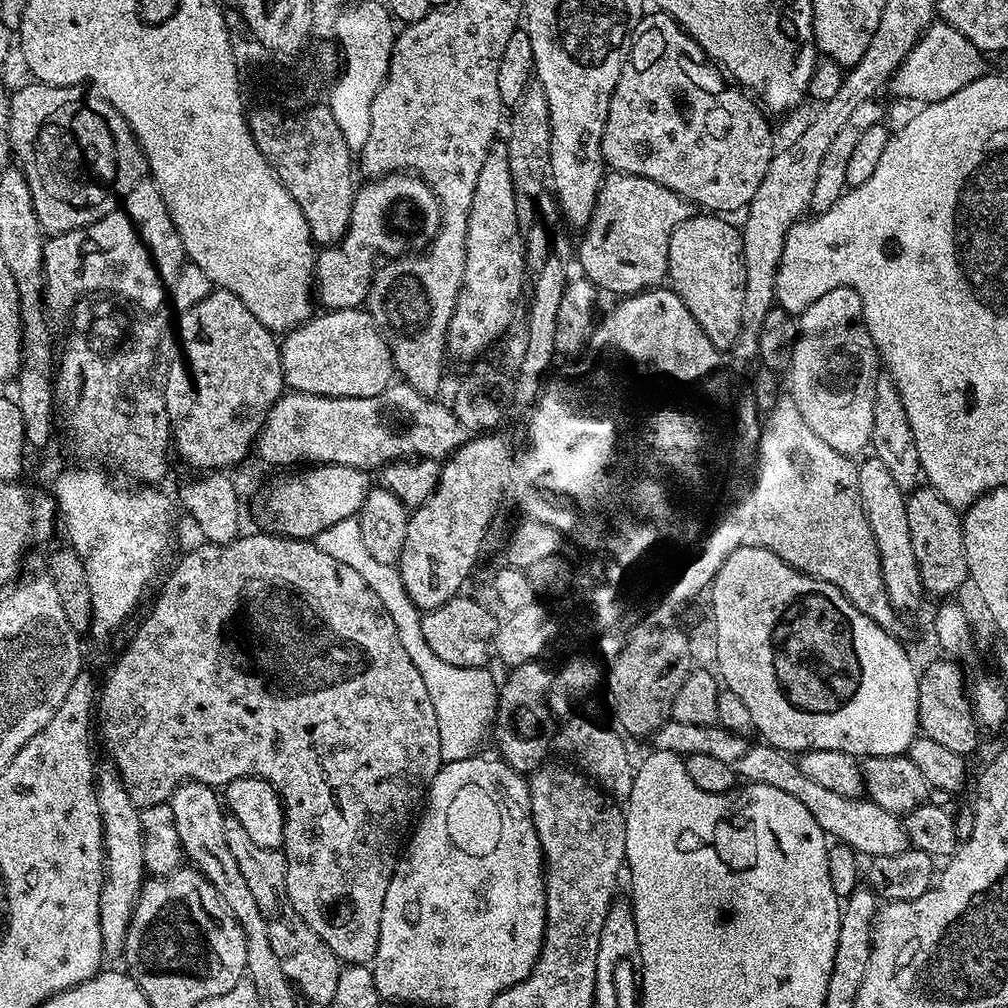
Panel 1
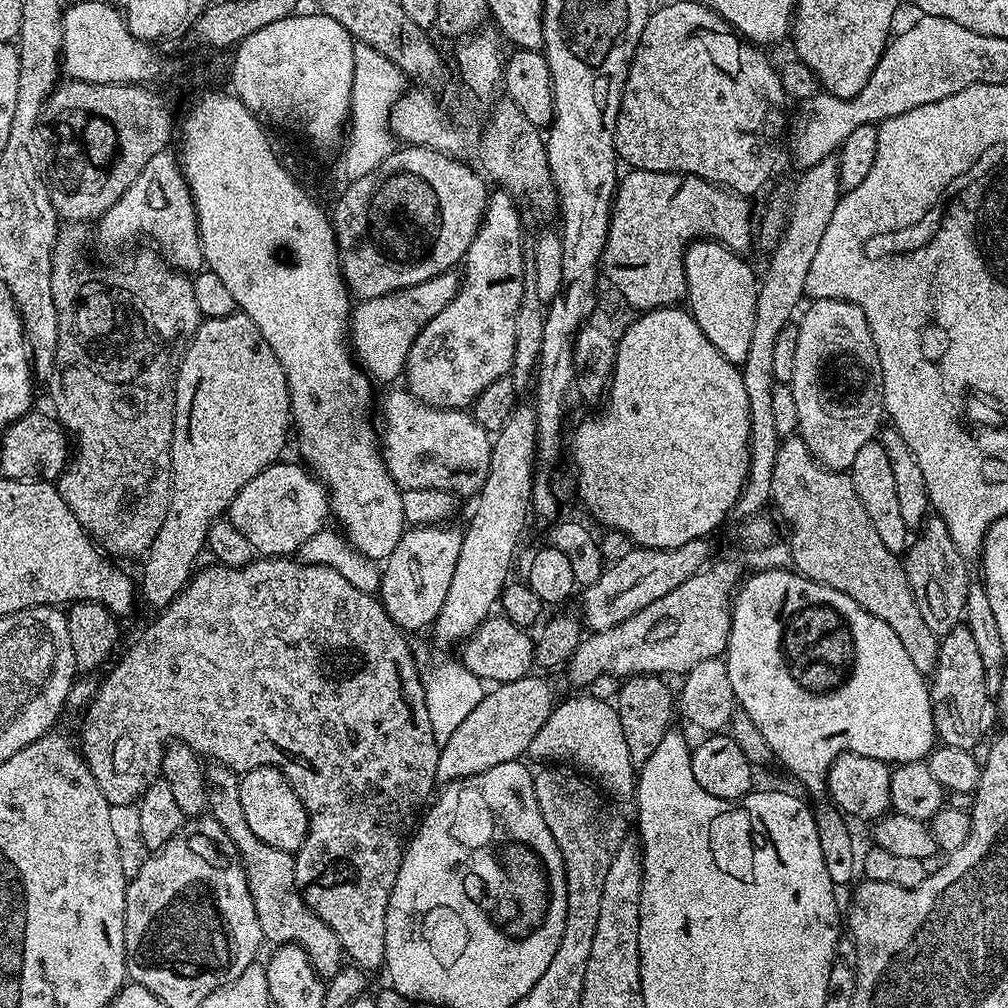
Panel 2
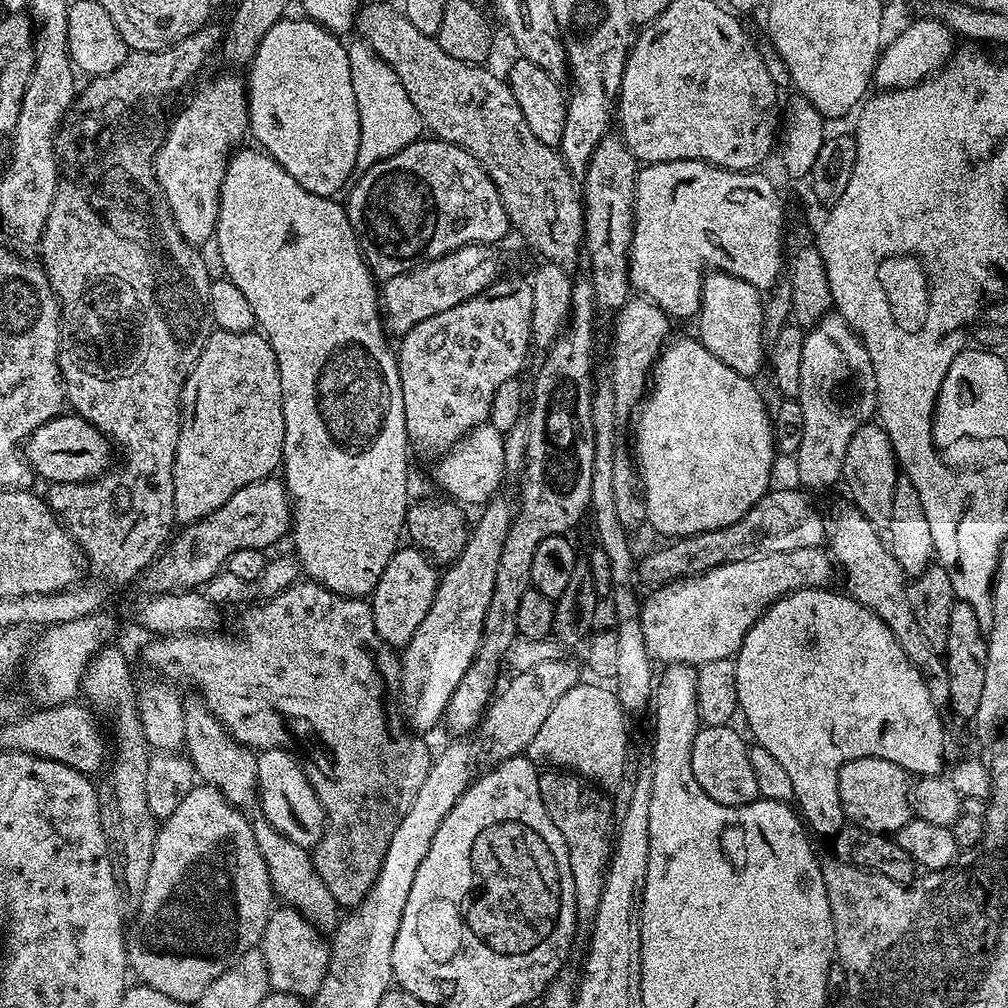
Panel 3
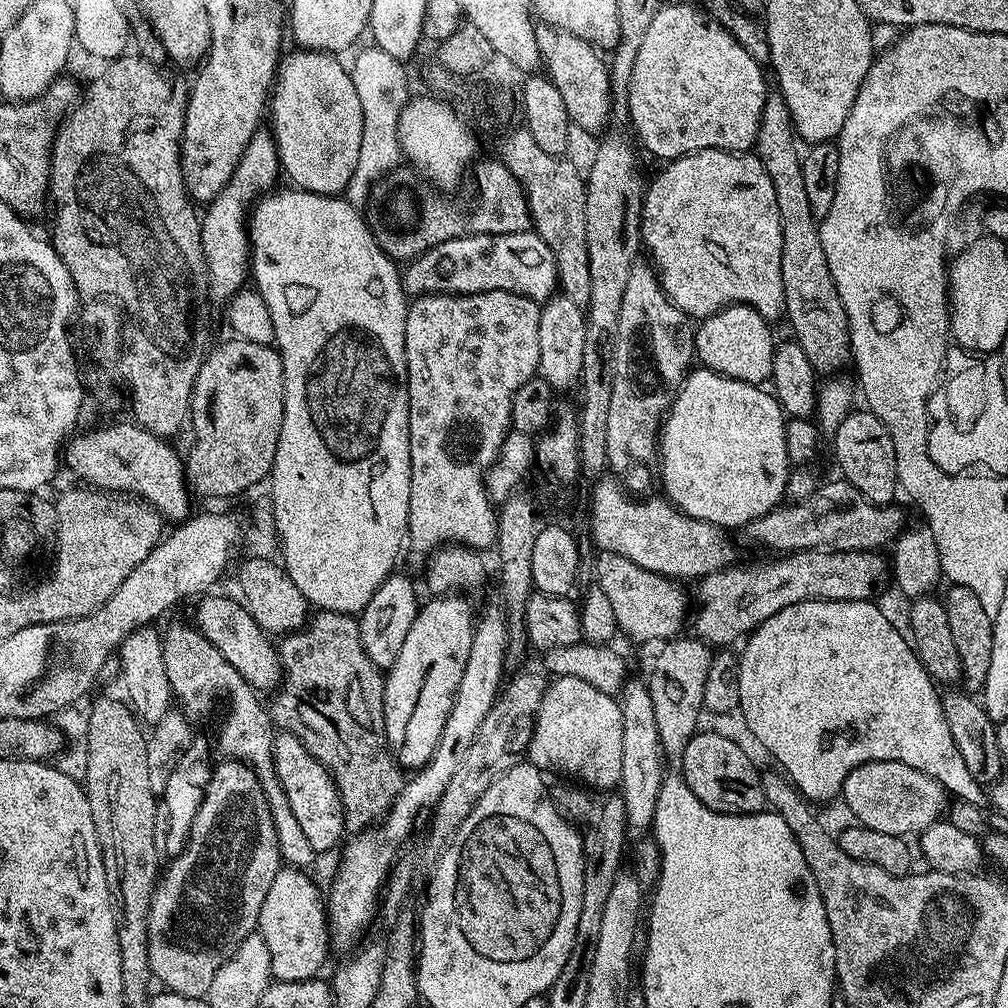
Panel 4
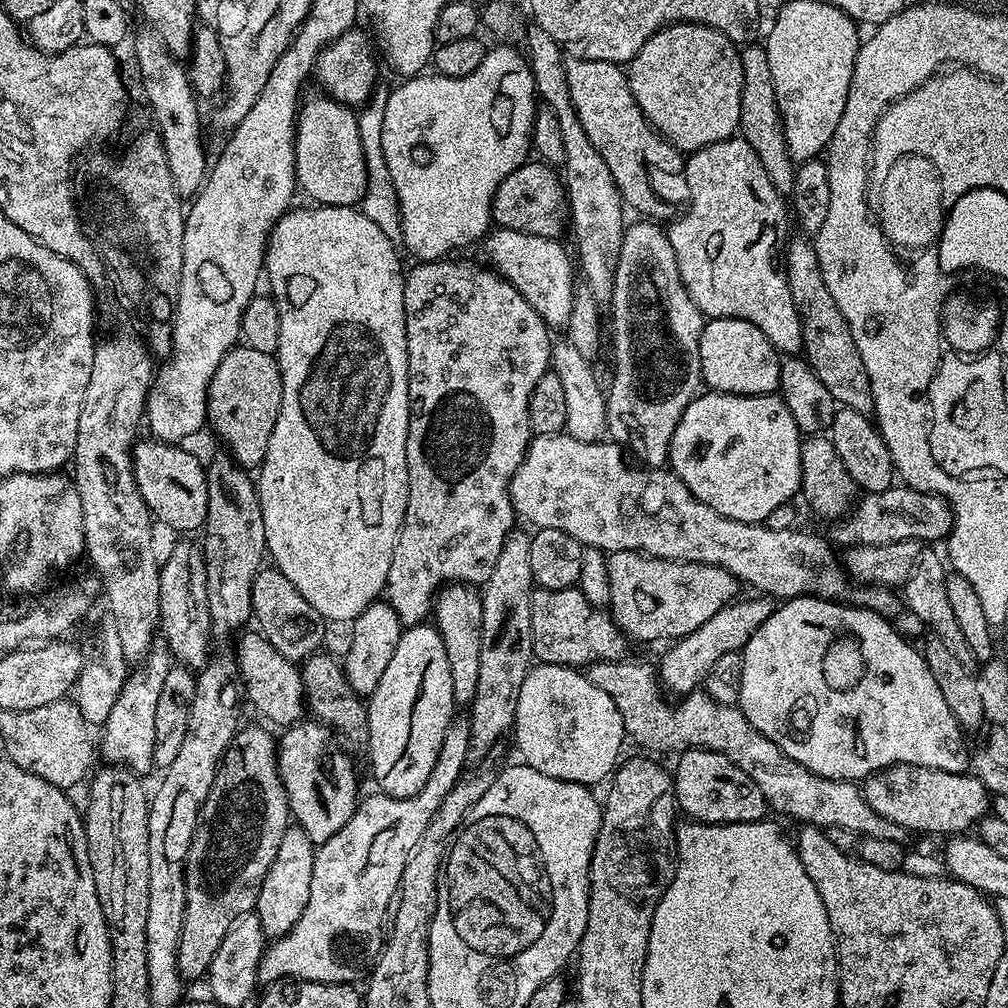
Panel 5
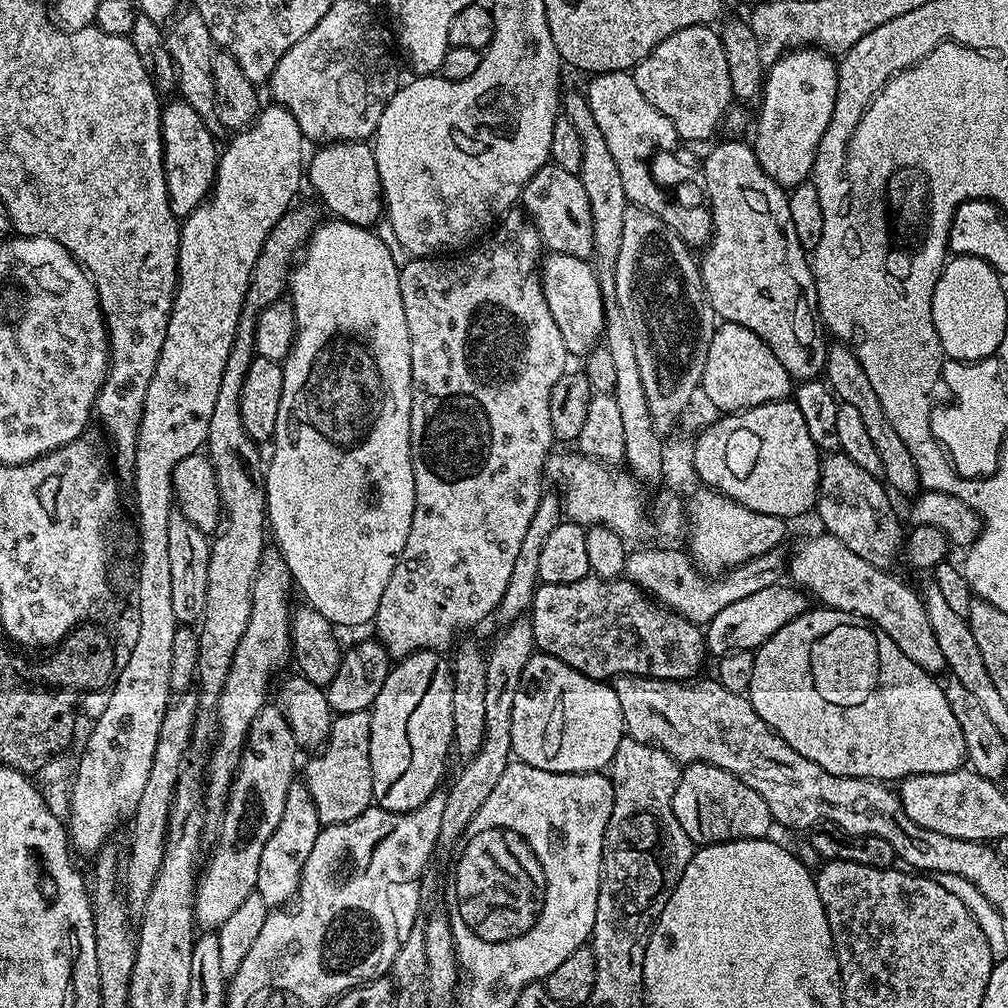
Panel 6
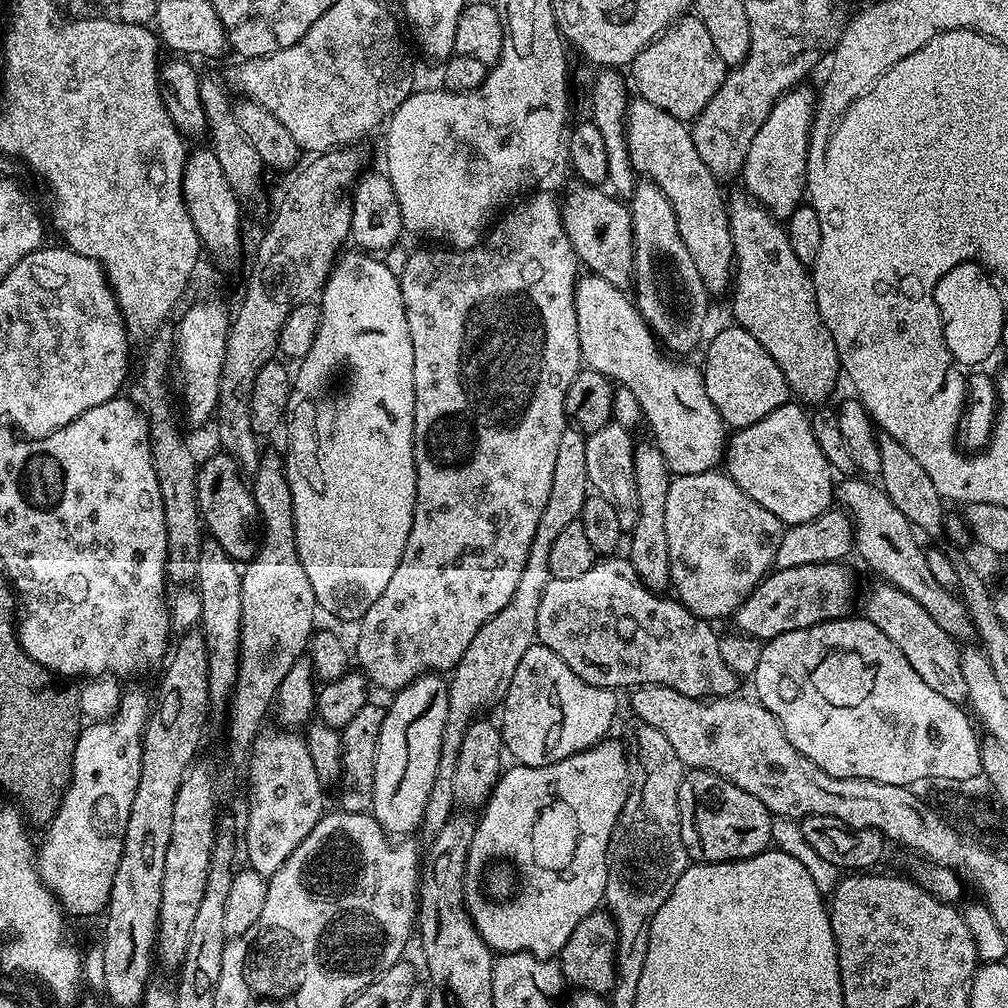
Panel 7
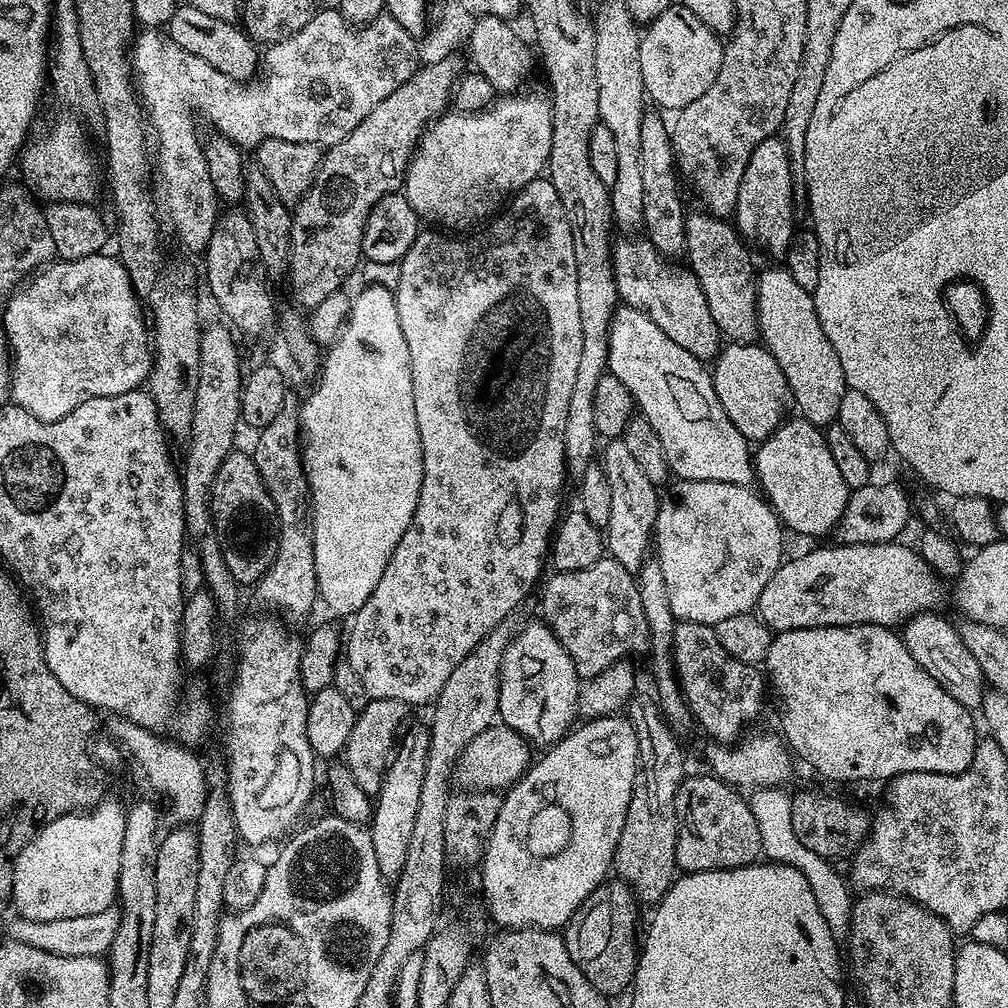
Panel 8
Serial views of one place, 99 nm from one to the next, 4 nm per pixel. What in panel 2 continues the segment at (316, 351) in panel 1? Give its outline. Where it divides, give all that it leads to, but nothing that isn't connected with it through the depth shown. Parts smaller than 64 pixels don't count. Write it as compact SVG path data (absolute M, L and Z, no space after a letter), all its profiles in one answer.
M455 271L443 272L426 282L399 288L384 296L359 301L350 317L350 348L361 368L373 381L401 379L408 363L408 348L424 325L429 324L457 294L461 277Z

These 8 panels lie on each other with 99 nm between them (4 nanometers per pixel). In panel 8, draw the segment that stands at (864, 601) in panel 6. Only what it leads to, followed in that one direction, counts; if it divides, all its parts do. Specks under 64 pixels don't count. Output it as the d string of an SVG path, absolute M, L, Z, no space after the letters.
M935 611L920 612L903 625L902 639L906 650L910 650L910 658L954 698L963 708L969 710L979 709L980 703L984 700L986 681L982 670L978 666L978 658L966 650L966 646L960 637L959 627L951 624L944 616L936 616Z

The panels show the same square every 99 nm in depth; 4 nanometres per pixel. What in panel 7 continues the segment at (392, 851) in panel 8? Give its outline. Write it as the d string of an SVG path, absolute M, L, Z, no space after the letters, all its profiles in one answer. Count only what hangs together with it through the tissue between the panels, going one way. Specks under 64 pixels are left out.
M440 674L420 676L414 682L410 682L399 692L391 697L392 705L387 705L382 722L382 734L378 734L378 754L374 762L374 794L372 795L372 807L370 815L384 828L392 838L408 838L412 831L419 829L424 823L424 811L426 810L426 798L430 798L430 790L434 786L434 774L438 774L438 758L442 750L442 730L446 730L446 714L448 713L448 680Z

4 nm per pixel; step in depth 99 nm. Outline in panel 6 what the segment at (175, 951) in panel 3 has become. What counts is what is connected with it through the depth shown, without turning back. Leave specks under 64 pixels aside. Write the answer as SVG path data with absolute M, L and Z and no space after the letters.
M269 702L265 704L262 710L258 710L258 718L254 718L254 722L250 722L250 730L248 731L248 737L244 743L244 748L240 752L240 761L236 767L236 777L232 779L232 789L228 792L228 801L224 807L224 814L218 821L218 827L220 827L220 833L216 836L216 845L212 848L212 853L208 856L208 865L203 865L202 871L198 876L198 883L196 885L195 903L194 903L194 920L201 929L204 930L216 930L219 929L222 922L226 922L226 918L230 918L230 914L234 914L234 910L238 910L238 906L242 904L250 896L252 892L256 890L256 883L258 882L258 866L260 865L260 859L262 858L262 846L266 846L266 842L270 838L270 834L274 834L274 830L280 824L282 818L282 810L285 809L286 794L288 793L288 787L294 783L295 774L298 772L298 764L296 768L296 755L298 755L298 749L294 742L294 734L290 734L290 722L286 722L286 718L282 714L282 710L275 703Z

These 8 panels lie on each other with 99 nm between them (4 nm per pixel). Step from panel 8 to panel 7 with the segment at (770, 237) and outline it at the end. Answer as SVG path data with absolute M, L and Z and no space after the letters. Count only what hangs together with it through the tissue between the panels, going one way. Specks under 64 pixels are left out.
M804 87L791 88L785 96L778 98L770 110L770 118L762 122L754 142L750 142L742 173L743 191L757 205L766 206L767 211L781 222L787 221L788 216L801 207L806 196L808 154L818 96Z

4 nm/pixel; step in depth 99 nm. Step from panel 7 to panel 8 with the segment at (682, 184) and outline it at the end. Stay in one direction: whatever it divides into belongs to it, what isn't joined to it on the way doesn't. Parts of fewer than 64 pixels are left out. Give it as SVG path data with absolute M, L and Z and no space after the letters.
M689 211L684 222L684 246L686 249L687 267L698 278L702 286L702 294L706 294L706 306L710 306L710 314L721 333L729 341L738 344L753 343L759 337L758 306L756 305L757 273L752 273L752 260L748 257L749 245L745 243L739 232L727 219L714 216L710 212Z

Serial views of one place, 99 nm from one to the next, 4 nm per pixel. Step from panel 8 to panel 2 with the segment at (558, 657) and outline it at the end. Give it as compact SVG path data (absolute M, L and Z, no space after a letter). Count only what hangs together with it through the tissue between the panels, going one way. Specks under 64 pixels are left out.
M572 695L576 696L569 700L561 699L555 705L550 718L546 718L546 726L542 726L538 734L534 734L527 755L536 760L544 760L540 762L571 766L595 781L609 797L617 801L624 800L627 796L629 799L636 791L638 772L634 767L634 757L626 748L617 709L596 696Z

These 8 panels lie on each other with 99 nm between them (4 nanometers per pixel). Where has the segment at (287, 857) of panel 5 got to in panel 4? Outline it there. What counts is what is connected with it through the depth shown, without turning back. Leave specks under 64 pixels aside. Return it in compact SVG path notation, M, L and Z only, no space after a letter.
M281 867L262 902L258 931L266 942L266 950L270 950L270 966L276 980L298 982L313 979L330 953L330 929L322 892L312 885L308 874L299 868Z

